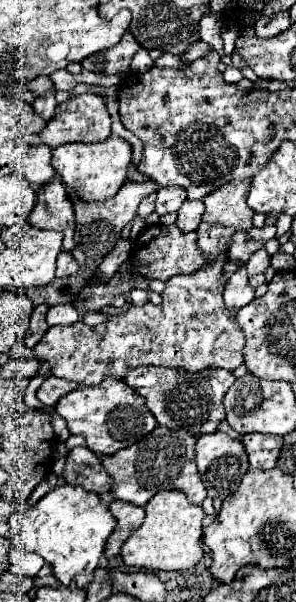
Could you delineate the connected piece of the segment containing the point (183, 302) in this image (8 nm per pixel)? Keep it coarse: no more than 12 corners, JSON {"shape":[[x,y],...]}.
{"shape":[[200,223],[210,263],[102,325],[32,349],[98,385],[138,365],[234,371],[244,335],[222,299],[234,229]]}

